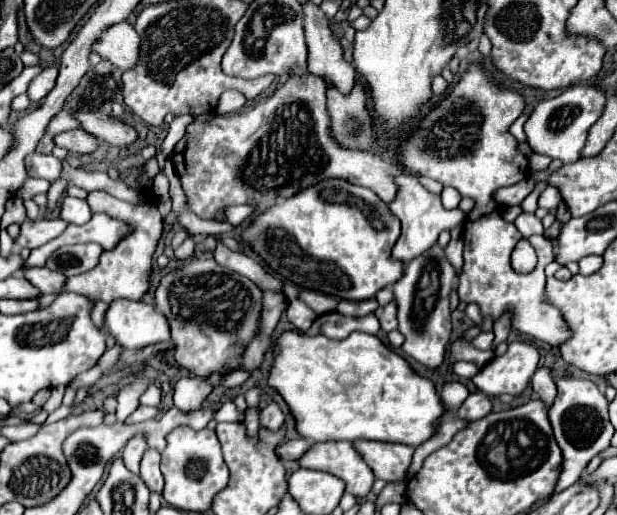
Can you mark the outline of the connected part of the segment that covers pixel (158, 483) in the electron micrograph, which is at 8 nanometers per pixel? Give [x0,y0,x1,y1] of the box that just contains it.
[141,450,163,492]

